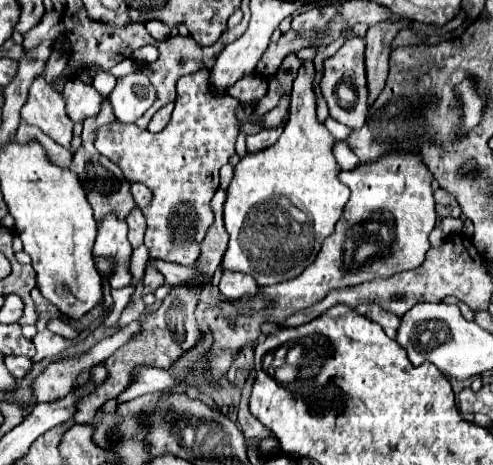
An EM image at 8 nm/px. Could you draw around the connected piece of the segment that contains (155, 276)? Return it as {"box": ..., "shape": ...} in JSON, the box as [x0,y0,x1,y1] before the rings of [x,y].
{"box":[144,267,164,293],"shape":[[[146,267],[146,273],[144,273],[144,293],[156,291],[162,283],[164,283],[164,277],[154,267]]]}

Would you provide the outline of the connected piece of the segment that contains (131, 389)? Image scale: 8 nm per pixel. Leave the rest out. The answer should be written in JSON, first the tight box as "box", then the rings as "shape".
{"box":[116,365,174,405],"shape":[[[138,365],[134,369],[134,373],[132,373],[130,385],[116,397],[116,401],[120,405],[120,403],[132,401],[132,399],[136,399],[140,395],[162,391],[162,389],[170,387],[172,383],[174,383],[174,379],[172,379],[170,373],[164,373],[162,369],[152,367],[152,365]]]}

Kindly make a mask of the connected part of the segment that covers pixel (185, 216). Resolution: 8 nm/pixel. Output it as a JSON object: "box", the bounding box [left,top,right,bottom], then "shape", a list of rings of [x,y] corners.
{"box":[96,69,240,265],"shape":[[[206,69],[180,77],[176,89],[178,89],[176,109],[172,113],[172,121],[168,123],[168,127],[164,127],[160,133],[150,133],[148,129],[140,129],[134,123],[128,125],[116,121],[112,125],[104,125],[98,129],[96,149],[112,163],[116,163],[128,181],[140,181],[152,191],[154,195],[152,203],[146,209],[142,209],[148,223],[144,245],[150,249],[150,257],[174,261],[180,265],[194,265],[200,255],[200,241],[204,239],[206,229],[212,225],[210,199],[218,189],[218,171],[234,155],[234,143],[238,137],[236,109],[240,107],[240,101],[230,95],[214,99],[208,91]]]}

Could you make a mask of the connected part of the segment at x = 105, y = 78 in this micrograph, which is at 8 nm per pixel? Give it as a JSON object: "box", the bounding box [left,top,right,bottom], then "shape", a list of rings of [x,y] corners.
{"box":[94,73,116,97],"shape":[[[98,73],[96,77],[94,77],[94,89],[100,93],[100,95],[104,95],[104,97],[108,97],[110,95],[110,91],[114,89],[114,85],[116,85],[116,77],[114,75],[110,75],[110,73]]]}

